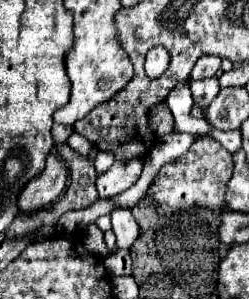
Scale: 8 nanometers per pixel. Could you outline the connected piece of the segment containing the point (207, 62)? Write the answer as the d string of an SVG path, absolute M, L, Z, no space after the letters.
M201 56L191 72L191 80L203 80L203 78L211 78L217 74L217 70L221 68L221 58L219 56Z

